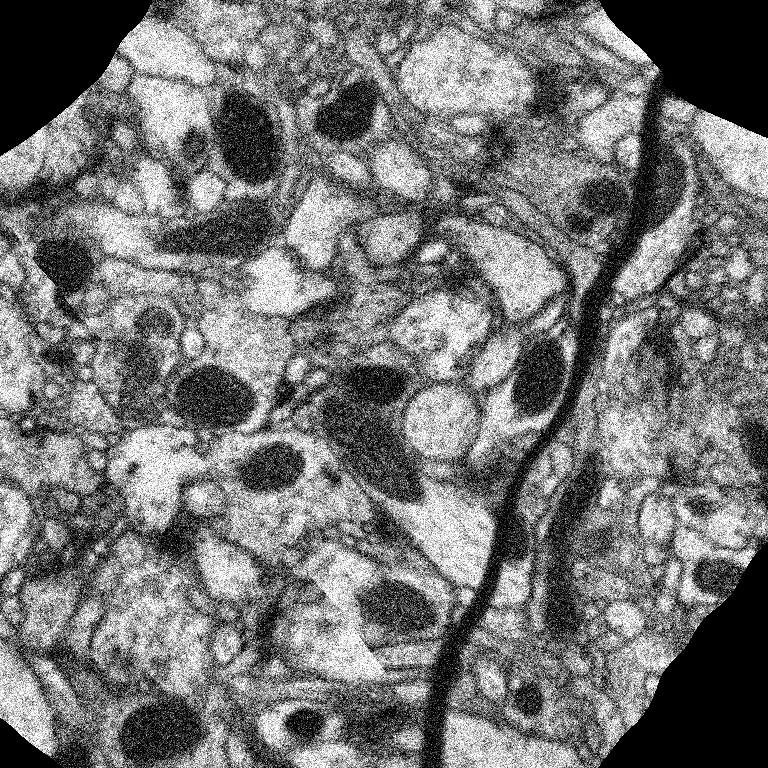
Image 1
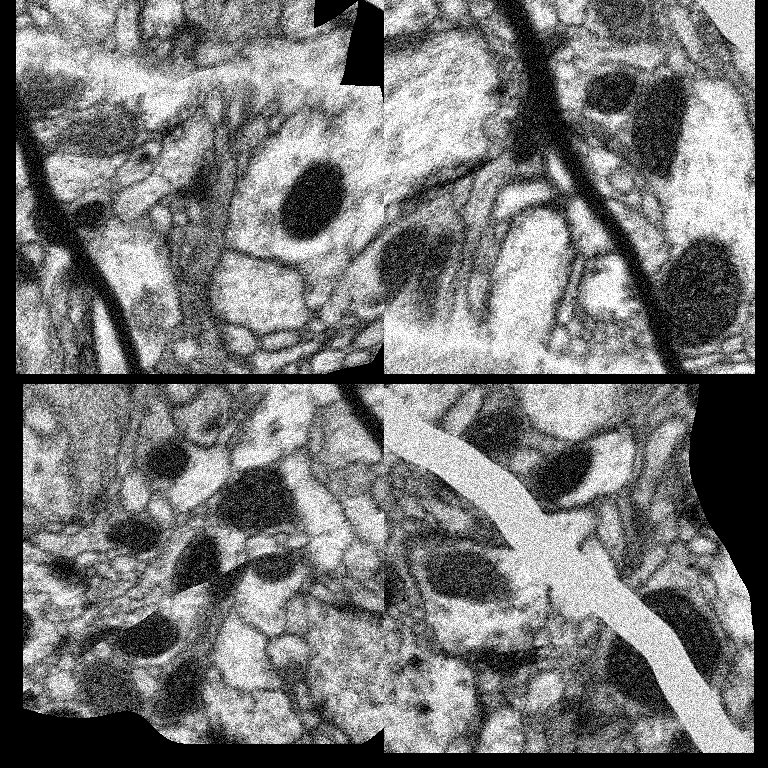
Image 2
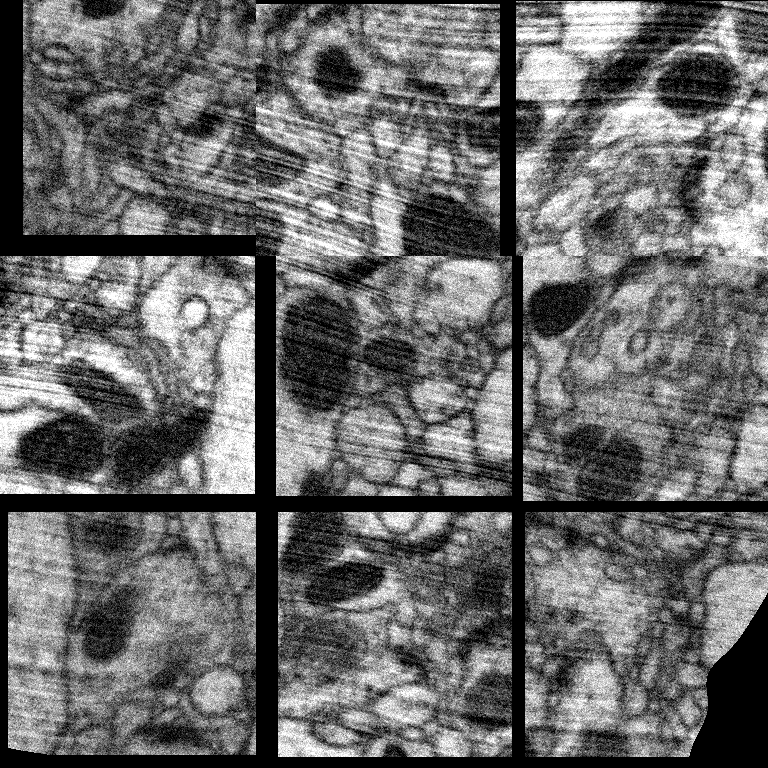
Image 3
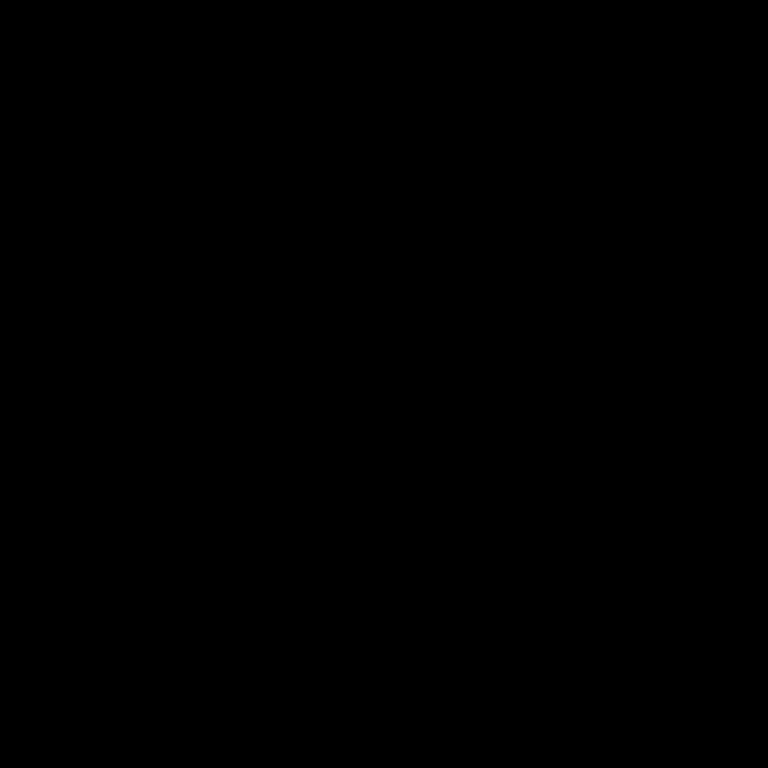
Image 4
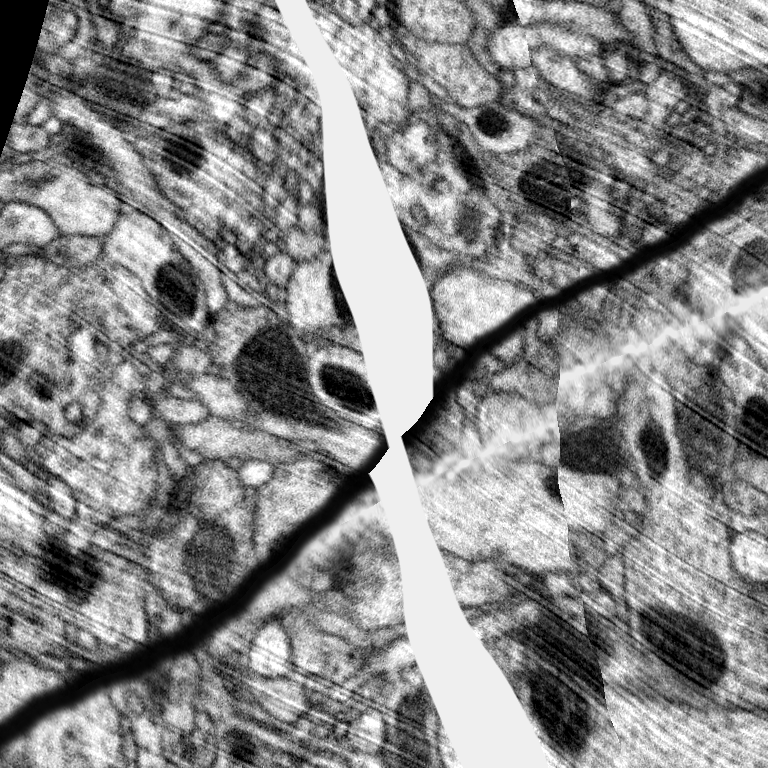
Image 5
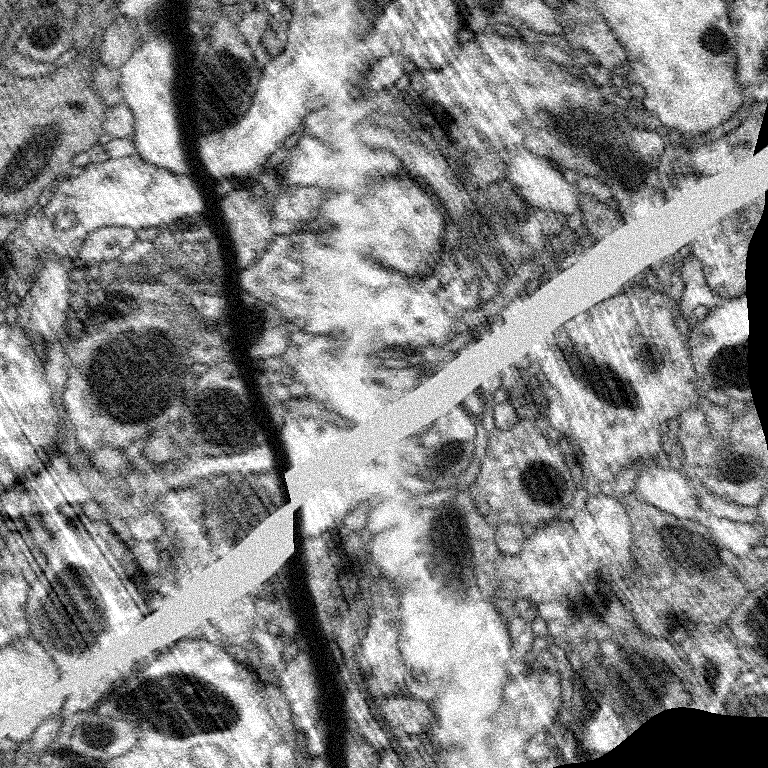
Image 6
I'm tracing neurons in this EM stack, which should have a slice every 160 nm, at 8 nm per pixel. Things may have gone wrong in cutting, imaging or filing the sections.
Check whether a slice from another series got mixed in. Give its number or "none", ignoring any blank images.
none

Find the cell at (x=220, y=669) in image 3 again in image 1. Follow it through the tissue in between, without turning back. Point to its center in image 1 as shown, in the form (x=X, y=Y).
(x=624, y=618)

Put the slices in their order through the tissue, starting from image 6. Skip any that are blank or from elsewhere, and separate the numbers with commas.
6, 1, 2, 3, 5

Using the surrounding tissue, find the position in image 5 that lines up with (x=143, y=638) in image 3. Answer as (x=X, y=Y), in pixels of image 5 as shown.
(x=703, y=630)

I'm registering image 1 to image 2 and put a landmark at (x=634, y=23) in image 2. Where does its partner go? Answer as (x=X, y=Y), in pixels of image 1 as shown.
(x=582, y=548)

